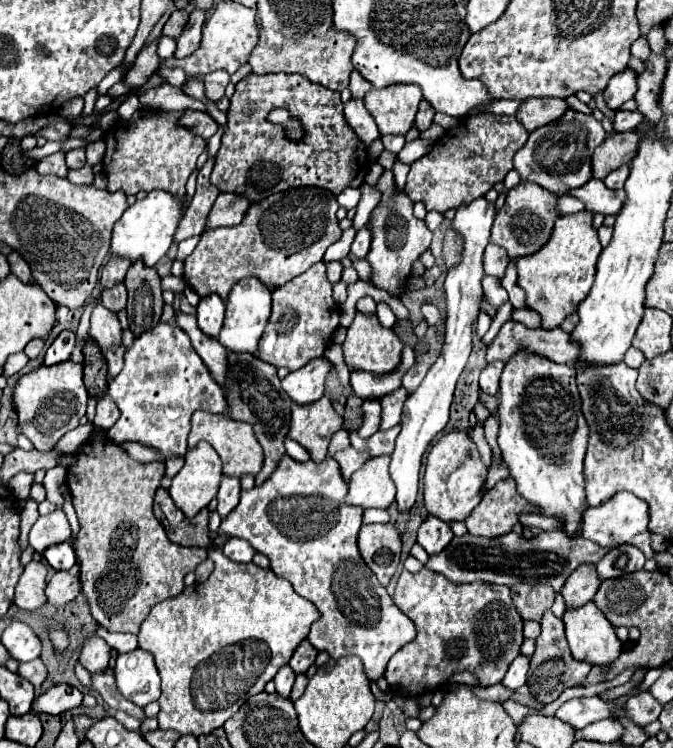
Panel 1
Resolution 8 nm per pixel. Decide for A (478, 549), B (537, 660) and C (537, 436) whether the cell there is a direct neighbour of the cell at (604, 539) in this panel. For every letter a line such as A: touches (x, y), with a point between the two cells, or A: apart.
A: touches (594, 542)
B: apart
C: touches (581, 520)

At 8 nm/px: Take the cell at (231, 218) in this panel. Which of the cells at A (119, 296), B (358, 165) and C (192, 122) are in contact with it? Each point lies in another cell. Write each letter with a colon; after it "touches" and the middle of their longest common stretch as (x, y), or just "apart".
A: apart
B: touches (238, 193)
C: apart

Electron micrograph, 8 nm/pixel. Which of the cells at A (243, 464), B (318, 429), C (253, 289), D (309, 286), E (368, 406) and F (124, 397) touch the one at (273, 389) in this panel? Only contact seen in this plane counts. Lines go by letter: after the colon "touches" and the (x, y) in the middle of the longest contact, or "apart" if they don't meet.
A: touches (256, 439)
B: touches (290, 419)
C: touches (242, 352)
D: touches (266, 362)
E: apart
F: touches (226, 400)

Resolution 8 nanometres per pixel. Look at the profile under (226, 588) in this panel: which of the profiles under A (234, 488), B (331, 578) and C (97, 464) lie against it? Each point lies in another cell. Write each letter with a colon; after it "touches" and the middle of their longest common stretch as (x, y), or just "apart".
A: apart
B: touches (301, 596)
C: touches (154, 605)

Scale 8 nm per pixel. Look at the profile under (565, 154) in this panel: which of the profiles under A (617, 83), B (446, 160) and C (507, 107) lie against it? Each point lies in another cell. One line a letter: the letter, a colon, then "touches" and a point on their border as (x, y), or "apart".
A: apart
B: touches (518, 150)
C: apart

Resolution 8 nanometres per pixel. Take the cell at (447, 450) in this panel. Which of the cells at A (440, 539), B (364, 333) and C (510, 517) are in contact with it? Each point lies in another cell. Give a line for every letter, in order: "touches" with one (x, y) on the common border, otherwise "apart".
A: touches (439, 518)
B: apart
C: touches (474, 508)

